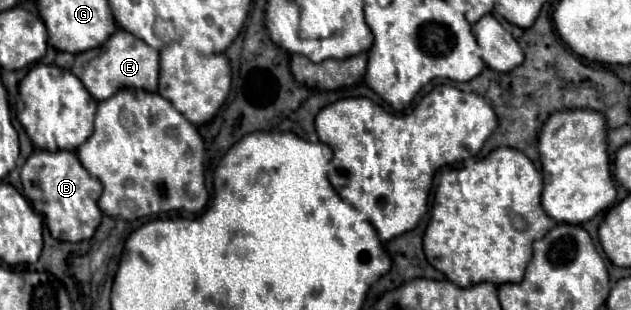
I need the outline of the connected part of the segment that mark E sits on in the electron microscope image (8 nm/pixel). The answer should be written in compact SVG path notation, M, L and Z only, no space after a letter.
M120 28L102 46L76 54L76 62L72 66L72 72L84 82L86 90L96 100L106 100L112 94L116 94L116 90L120 90L120 88L140 88L140 90L156 92L156 88L158 88L158 62L160 62L158 50L154 50L152 46L148 46L146 42L136 38L134 34Z

